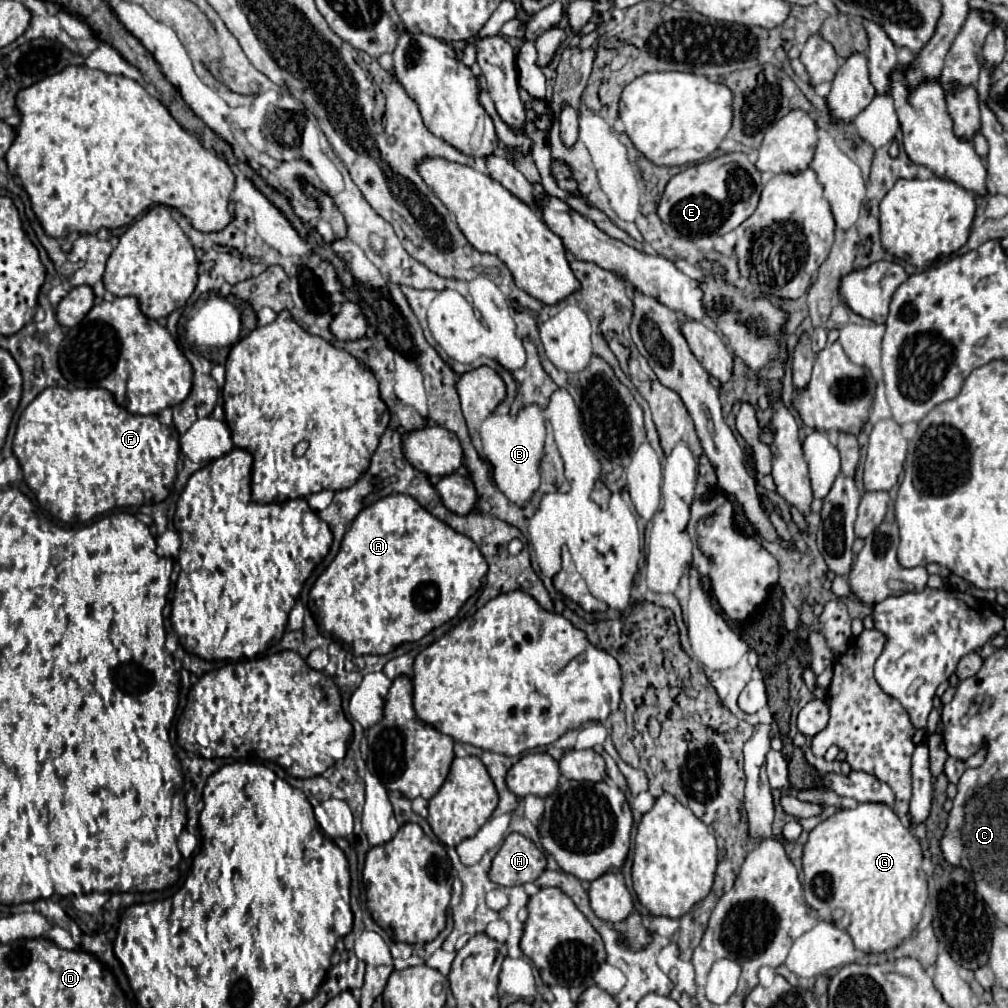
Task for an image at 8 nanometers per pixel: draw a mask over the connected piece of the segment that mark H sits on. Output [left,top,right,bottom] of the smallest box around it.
[490,834,546,886]

